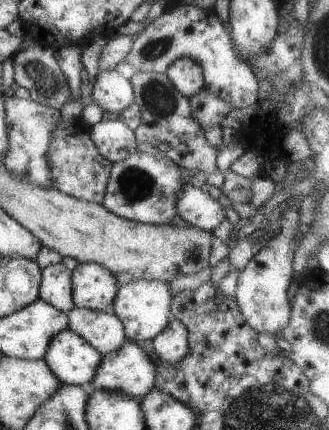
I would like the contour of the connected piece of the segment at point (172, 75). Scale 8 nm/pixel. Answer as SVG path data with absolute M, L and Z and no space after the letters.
M184 56L175 59L165 71L172 85L181 91L188 99L196 95L204 87L204 74L202 66L192 58Z

